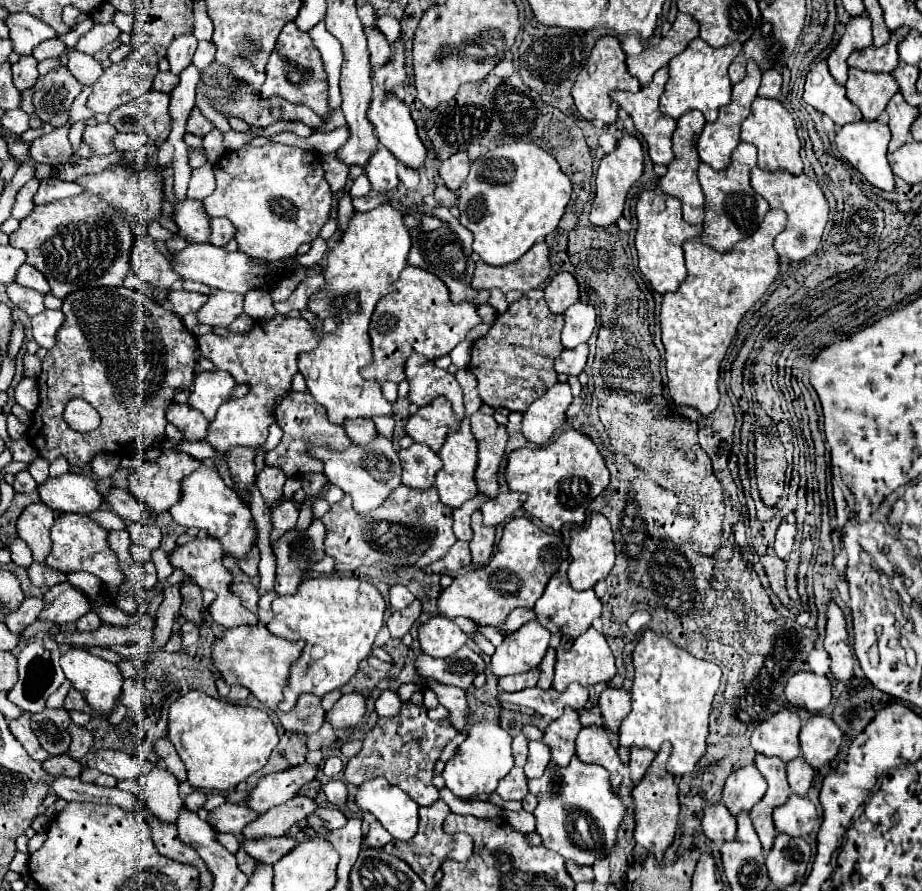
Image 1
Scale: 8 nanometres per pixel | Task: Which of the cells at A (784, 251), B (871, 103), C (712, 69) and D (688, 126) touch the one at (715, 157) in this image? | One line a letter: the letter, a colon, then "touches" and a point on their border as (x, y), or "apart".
A: apart
B: apart
C: touches (722, 107)
D: touches (697, 140)

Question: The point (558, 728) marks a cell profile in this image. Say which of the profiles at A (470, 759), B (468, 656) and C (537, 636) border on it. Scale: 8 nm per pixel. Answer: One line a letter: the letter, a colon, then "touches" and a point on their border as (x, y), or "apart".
A: apart
B: apart
C: apart

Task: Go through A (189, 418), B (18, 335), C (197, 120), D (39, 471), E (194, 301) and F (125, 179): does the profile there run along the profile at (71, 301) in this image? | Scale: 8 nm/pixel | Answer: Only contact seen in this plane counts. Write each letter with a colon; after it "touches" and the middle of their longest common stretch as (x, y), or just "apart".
A: touches (165, 411)
B: apart
C: apart
D: touches (44, 458)
E: touches (175, 313)
F: touches (92, 287)

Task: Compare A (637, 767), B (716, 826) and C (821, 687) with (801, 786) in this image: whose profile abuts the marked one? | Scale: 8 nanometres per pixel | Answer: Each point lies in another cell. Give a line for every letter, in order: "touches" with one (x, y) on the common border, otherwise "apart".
A: apart
B: apart
C: apart

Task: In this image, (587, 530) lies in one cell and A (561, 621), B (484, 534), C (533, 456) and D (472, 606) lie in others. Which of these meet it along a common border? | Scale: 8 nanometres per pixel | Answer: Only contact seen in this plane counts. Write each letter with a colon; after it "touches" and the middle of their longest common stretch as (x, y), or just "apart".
A: touches (569, 580)
B: apart
C: touches (582, 523)
D: touches (567, 549)

